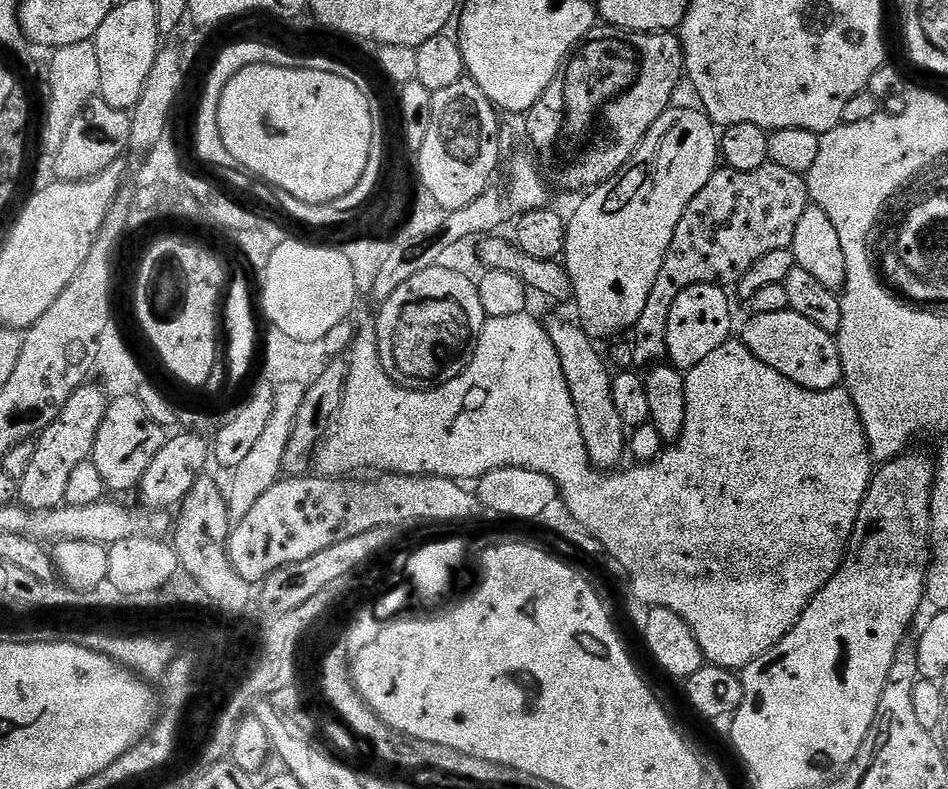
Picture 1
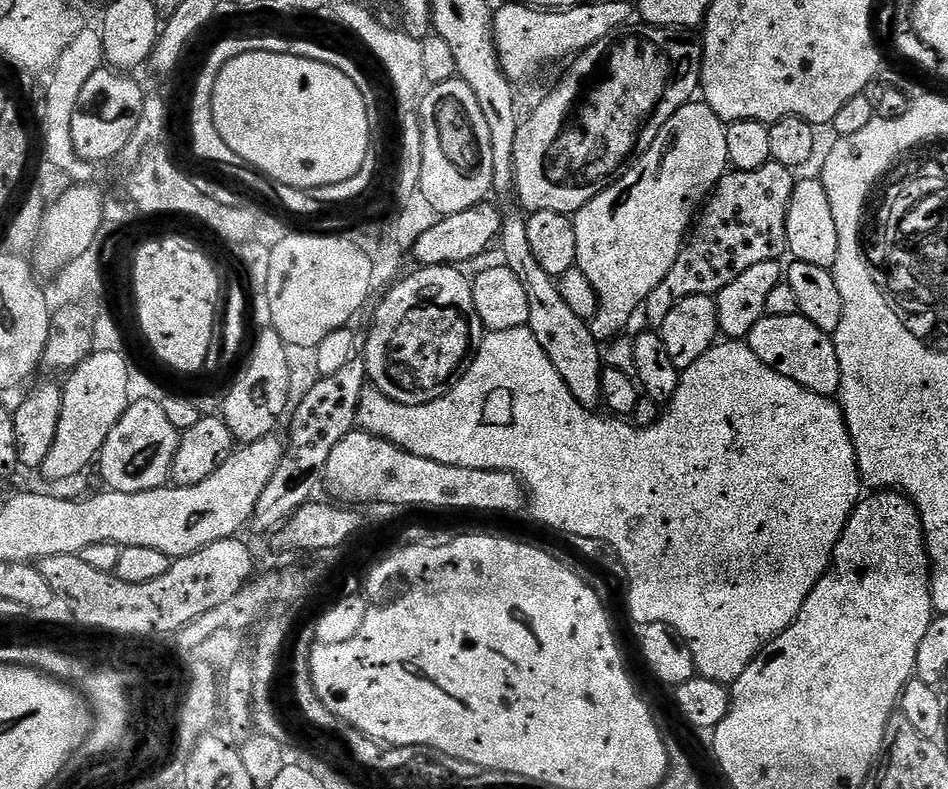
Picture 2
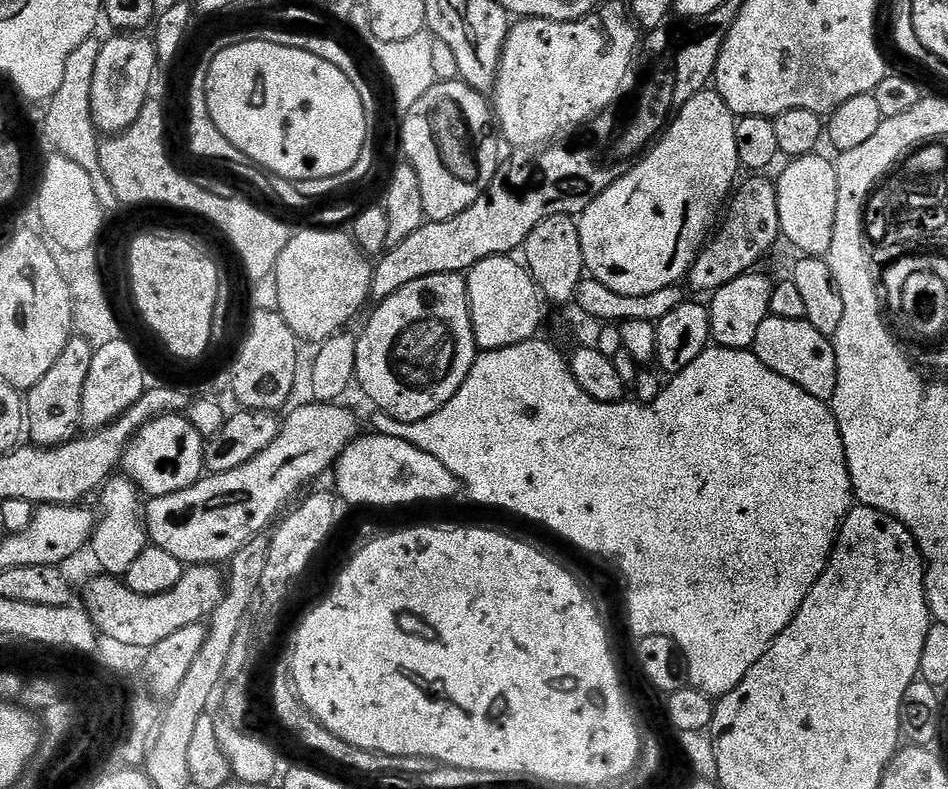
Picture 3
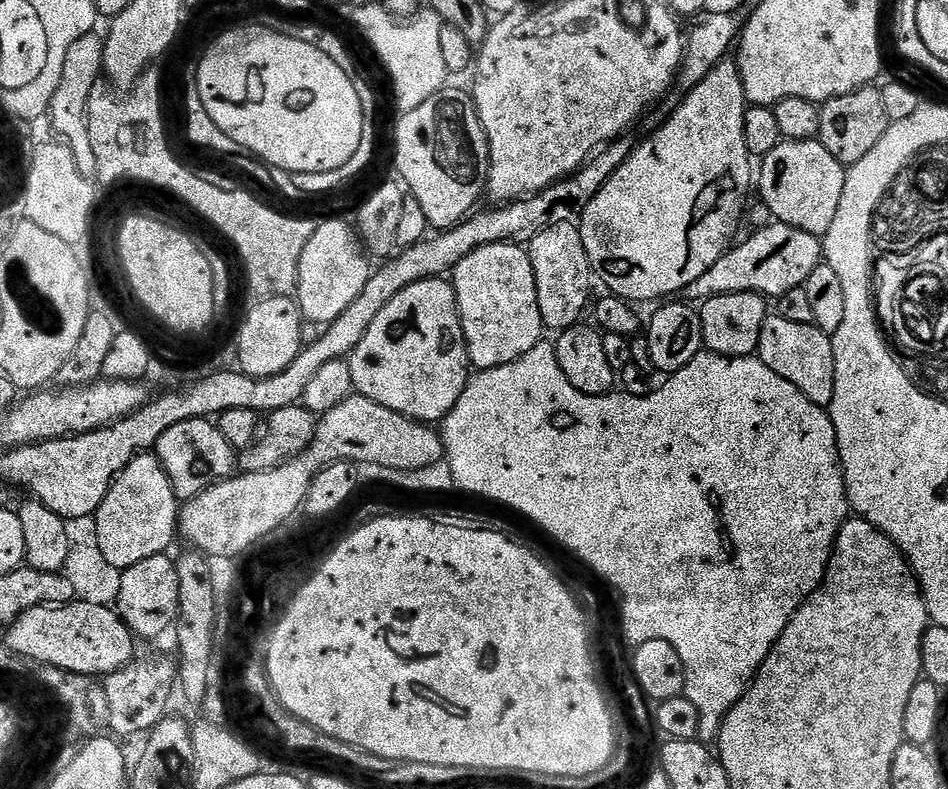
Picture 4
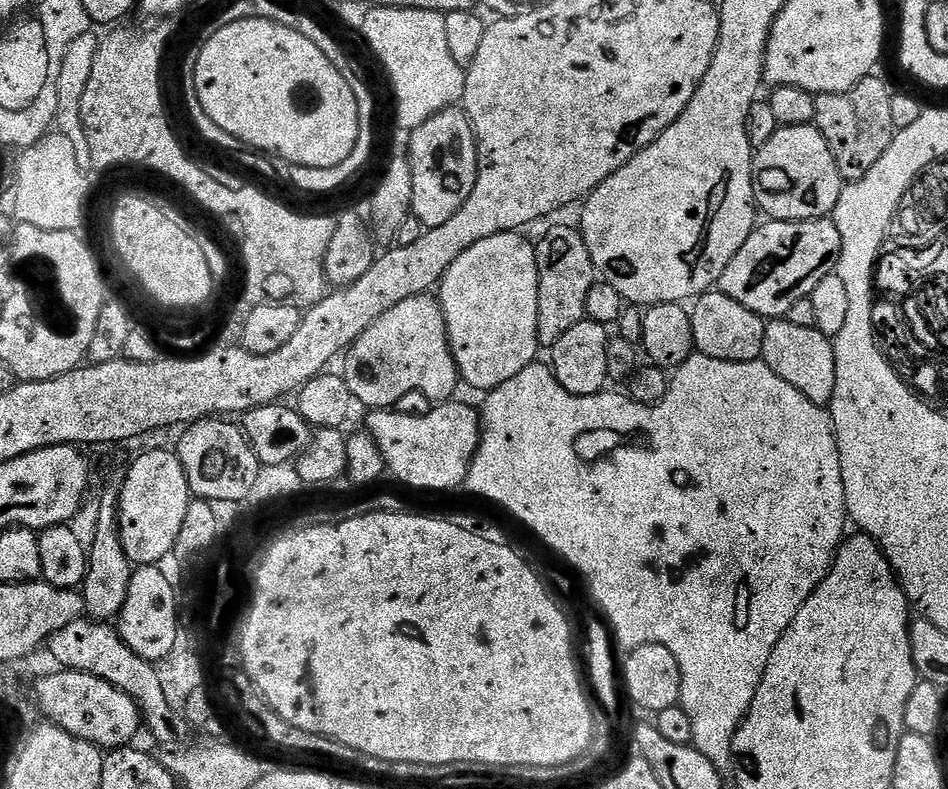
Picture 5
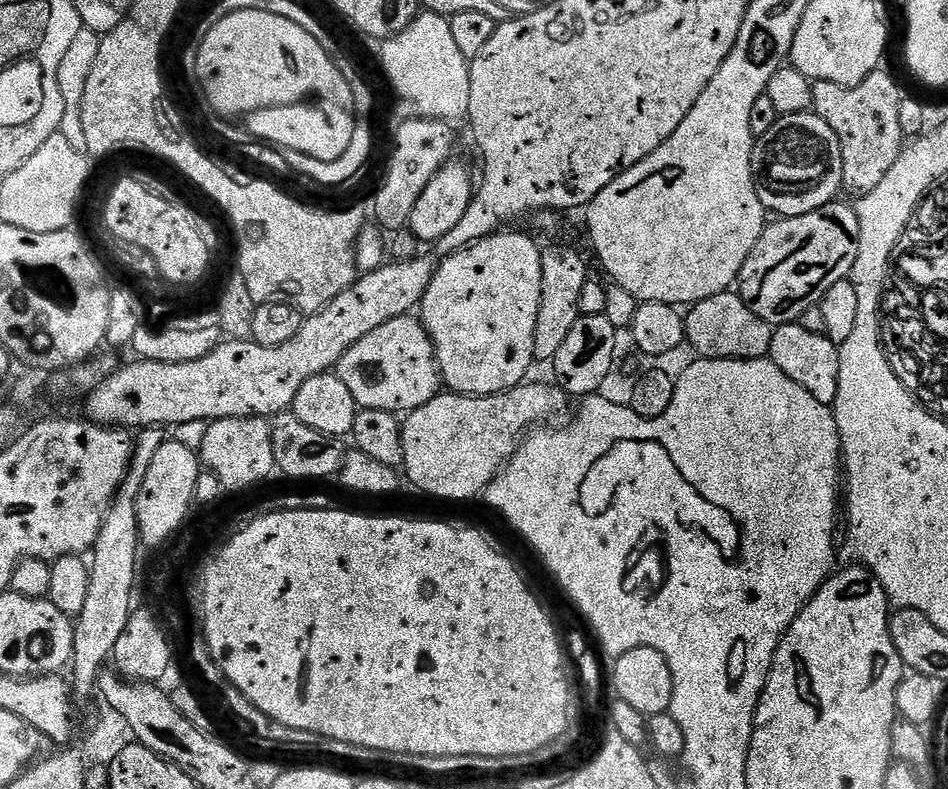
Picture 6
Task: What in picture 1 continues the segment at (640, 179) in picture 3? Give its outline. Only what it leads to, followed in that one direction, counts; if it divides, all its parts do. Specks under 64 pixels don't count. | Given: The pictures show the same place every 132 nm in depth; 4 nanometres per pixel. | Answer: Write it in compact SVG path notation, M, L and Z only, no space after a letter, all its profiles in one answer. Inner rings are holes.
M696 106L676 107L669 107L662 118L650 126L646 138L620 175L591 189L577 206L576 213L566 220L568 233L562 263L572 279L574 305L580 311L579 323L589 336L600 342L607 336L627 333L638 322L642 310L646 310L650 290L654 290L658 282L658 270L662 270L662 262L670 250L670 242L674 242L686 206L690 206L706 182L710 182L722 160L718 128L707 112Z

